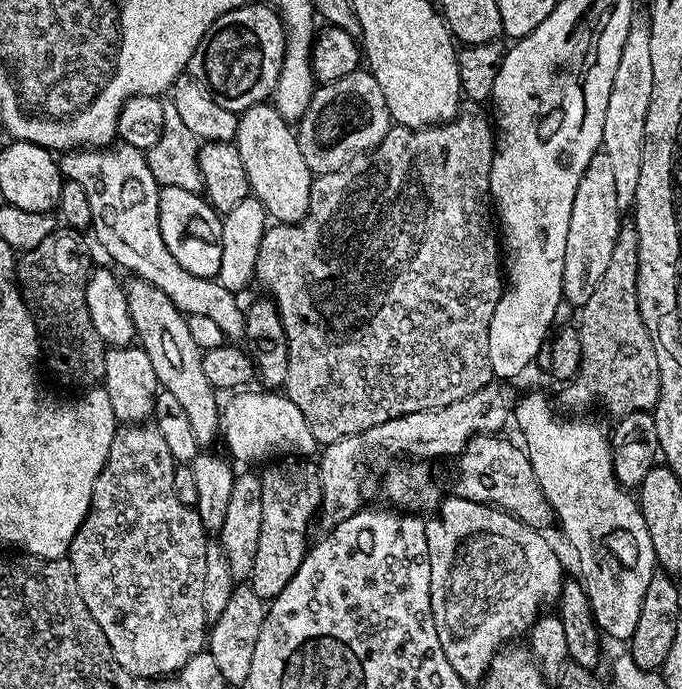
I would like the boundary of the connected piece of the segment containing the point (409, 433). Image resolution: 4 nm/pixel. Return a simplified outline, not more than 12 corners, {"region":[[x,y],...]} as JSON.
{"region":[[432,408],[323,447],[328,526],[361,509],[368,455],[432,460]]}

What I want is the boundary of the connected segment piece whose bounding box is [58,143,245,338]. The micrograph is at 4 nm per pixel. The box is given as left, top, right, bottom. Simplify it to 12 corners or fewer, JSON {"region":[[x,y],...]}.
{"region":[[121,143],[59,157],[91,235],[180,312],[244,334],[237,293],[166,250],[147,155]]}

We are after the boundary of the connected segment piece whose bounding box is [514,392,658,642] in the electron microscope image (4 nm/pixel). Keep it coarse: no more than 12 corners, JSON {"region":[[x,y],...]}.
{"region":[[540,392],[515,422],[605,637],[658,565],[609,433]]}

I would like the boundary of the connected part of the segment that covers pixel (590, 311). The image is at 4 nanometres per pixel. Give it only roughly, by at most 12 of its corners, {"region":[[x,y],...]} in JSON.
{"region":[[638,234],[578,308],[568,408],[652,412],[658,354],[638,310]]}

